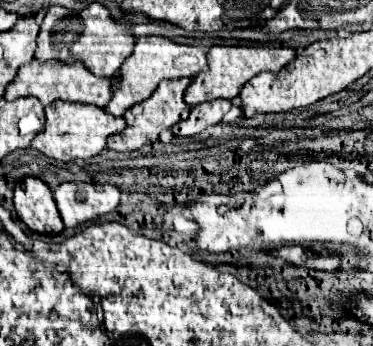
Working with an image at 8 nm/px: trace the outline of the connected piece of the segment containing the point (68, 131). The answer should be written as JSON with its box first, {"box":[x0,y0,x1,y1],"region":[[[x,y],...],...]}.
{"box":[32,102,126,162],"region":[[[52,102],[52,106],[46,108],[44,132],[32,140],[32,148],[42,152],[48,158],[54,158],[60,162],[70,162],[76,158],[88,160],[88,158],[102,152],[108,136],[118,134],[124,128],[126,128],[124,118],[116,118],[116,116],[104,112],[102,108],[76,106],[72,102]]]}

